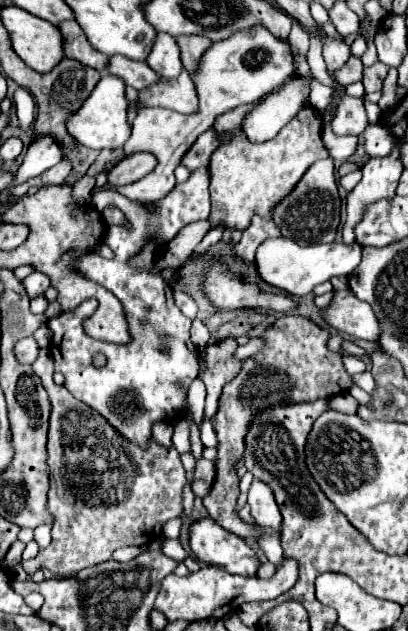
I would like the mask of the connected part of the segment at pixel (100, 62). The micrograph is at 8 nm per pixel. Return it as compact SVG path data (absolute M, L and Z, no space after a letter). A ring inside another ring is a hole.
M64 20L60 24L56 24L60 34L62 34L62 42L64 42L64 56L78 60L84 66L90 66L98 72L104 72L106 68L106 56L92 50L92 46L88 46L88 40L84 38L84 32L80 30L80 26L74 20Z

